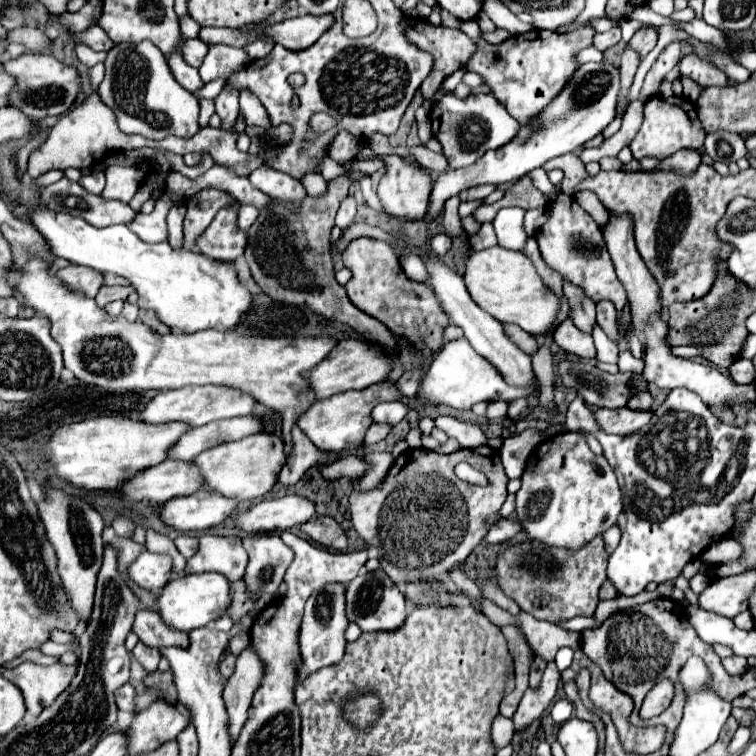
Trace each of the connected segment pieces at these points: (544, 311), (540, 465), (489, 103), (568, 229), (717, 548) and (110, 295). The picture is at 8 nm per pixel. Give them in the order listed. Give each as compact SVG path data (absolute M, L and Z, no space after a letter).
M498 245L474 251L466 263L464 283L478 307L500 323L516 323L532 335L548 335L556 329L560 299L556 293L546 289L542 277L538 277L538 271L534 269L534 263L524 253L508 251Z
M558 433L548 437L538 449L532 451L528 465L522 473L522 487L516 493L516 513L524 531L530 539L544 541L554 547L578 549L592 541L596 535L602 535L608 527L616 525L616 519L622 511L622 493L620 485L610 469L606 457L598 457L590 451L586 437L582 433Z
M448 93L438 103L434 103L430 117L432 133L442 143L442 153L446 155L452 169L468 167L488 149L498 149L506 145L506 141L512 141L514 133L518 133L520 129L518 121L514 121L490 93L468 95L466 99L456 99L452 93Z
M560 195L548 207L548 213L550 213L548 223L542 225L540 231L536 233L544 261L552 269L560 271L564 279L572 281L574 285L580 285L592 301L598 303L602 299L608 299L616 305L618 311L622 311L628 305L626 289L622 289L622 283L614 273L614 263L606 253L606 243L602 239L600 225L574 201L574 197L568 195Z
M726 537L726 539L720 539L718 543L710 545L702 555L700 559L702 561L708 561L708 563L728 563L728 561L736 561L744 555L744 549L738 541Z
M102 287L94 301L96 301L98 307L106 307L110 301L126 299L130 291L134 291L134 287Z

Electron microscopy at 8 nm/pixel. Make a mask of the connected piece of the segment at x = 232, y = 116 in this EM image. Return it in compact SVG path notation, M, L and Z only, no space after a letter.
M226 83L220 95L214 99L214 103L216 103L216 113L222 117L222 129L232 129L238 117L238 89Z

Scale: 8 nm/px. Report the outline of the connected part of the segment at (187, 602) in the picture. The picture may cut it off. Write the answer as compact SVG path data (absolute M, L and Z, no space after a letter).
M220 573L182 575L182 577L172 579L158 595L160 617L168 627L174 627L178 631L200 629L214 623L218 617L226 615L226 609L230 607L230 597L232 597L230 583Z

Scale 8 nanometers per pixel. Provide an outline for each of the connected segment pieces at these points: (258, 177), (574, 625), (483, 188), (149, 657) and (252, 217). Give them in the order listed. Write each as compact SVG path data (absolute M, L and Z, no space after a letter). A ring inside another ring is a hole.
M260 165L254 173L250 173L250 183L260 189L262 193L276 197L276 199L290 199L290 201L300 201L306 197L306 189L302 183L282 171L276 169L266 169L266 165Z
M574 617L570 621L564 621L560 623L562 629L568 629L568 631L584 631L584 629L594 629L598 627L600 623L594 619L594 617Z
M478 185L474 189L466 189L460 193L462 201L470 201L470 199L484 199L488 197L492 191L496 191L496 185Z
M142 641L136 643L132 655L136 657L136 661L138 661L138 663L148 671L148 673L154 673L156 667L158 667L158 663L160 663L160 651L142 645Z
M242 205L238 211L238 221L236 221L240 231L248 231L248 227L256 221L256 217L258 217L258 209L254 205Z

